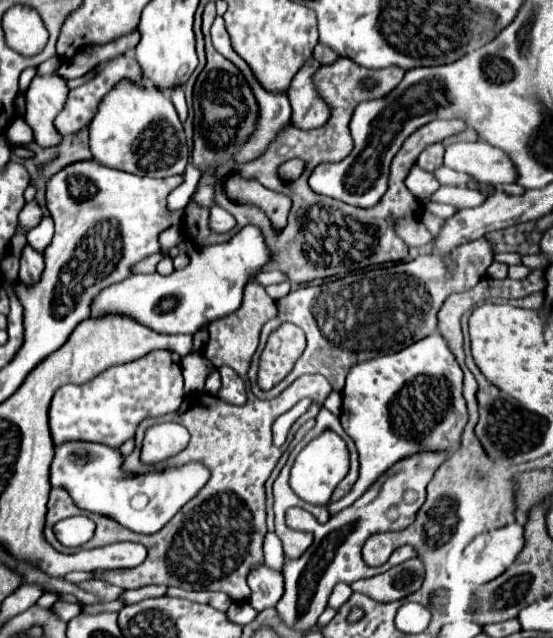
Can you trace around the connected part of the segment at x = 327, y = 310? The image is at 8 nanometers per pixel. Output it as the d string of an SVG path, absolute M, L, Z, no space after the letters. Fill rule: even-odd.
M479 239L459 245L447 255L419 255L413 261L397 263L387 269L371 269L367 273L347 275L323 285L301 285L299 289L291 289L277 301L277 319L268 321L261 330L259 345L247 374L252 393L259 399L275 398L305 373L319 373L333 385L335 391L343 391L345 375L353 363L391 355L435 333L437 311L443 301L451 293L475 287L479 279L485 277L491 263L493 247L487 239ZM279 319L295 323L305 331L307 349L299 357L295 369L279 385L263 391L257 384L259 359L269 335L281 325Z

